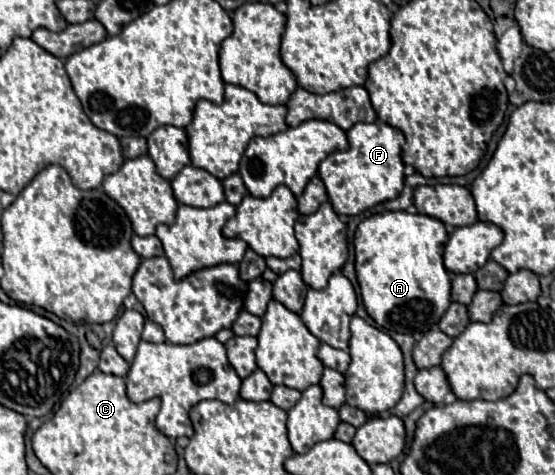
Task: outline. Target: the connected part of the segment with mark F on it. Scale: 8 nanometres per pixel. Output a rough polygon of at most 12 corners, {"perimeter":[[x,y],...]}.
{"perimeter":[[346,132],[318,166],[334,212],[356,216],[404,188],[404,136]]}

